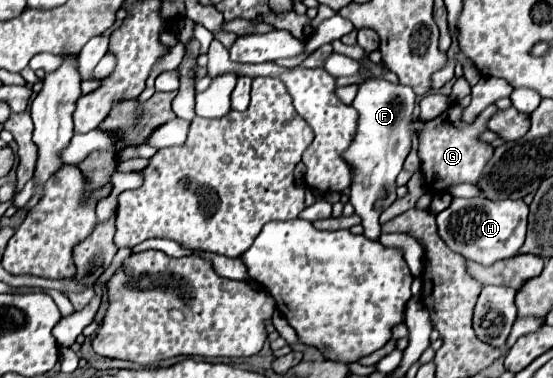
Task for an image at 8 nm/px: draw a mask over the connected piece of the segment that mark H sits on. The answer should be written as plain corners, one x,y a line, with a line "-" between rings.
454,199
448,209
436,215
436,221
442,241
452,251
464,255
474,263
492,265
500,259
510,259
518,253
518,247
522,247
526,237
526,217
528,205
522,199

